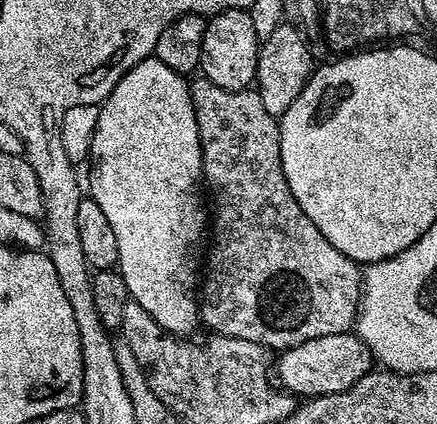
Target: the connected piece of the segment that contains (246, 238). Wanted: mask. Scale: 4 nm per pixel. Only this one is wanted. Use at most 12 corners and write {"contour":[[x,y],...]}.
{"contour":[[190,82],[215,200],[199,316],[348,332],[363,274],[293,199],[254,88]]}

